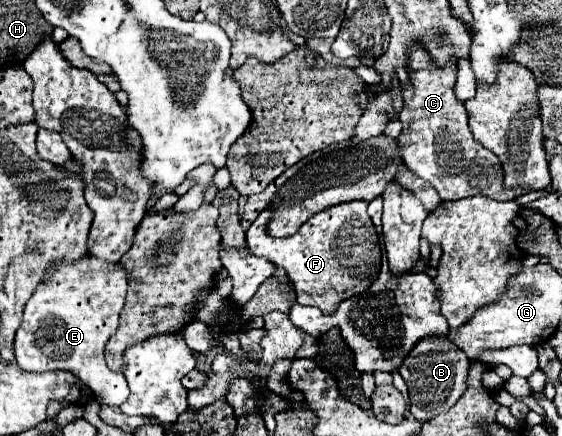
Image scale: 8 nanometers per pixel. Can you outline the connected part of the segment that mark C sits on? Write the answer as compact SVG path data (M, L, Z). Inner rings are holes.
M413 41L407 47L407 73L411 87L403 87L403 109L399 113L399 121L403 123L403 131L397 137L397 143L401 147L403 163L421 179L431 183L439 197L443 201L457 201L471 195L485 195L497 201L511 201L515 197L521 197L527 193L527 189L511 187L507 189L503 185L503 167L499 157L485 149L479 141L475 141L473 133L467 125L467 111L463 103L455 97L455 83L457 83L457 59L451 57L443 67L435 63L435 59L429 55L427 47L421 41Z

